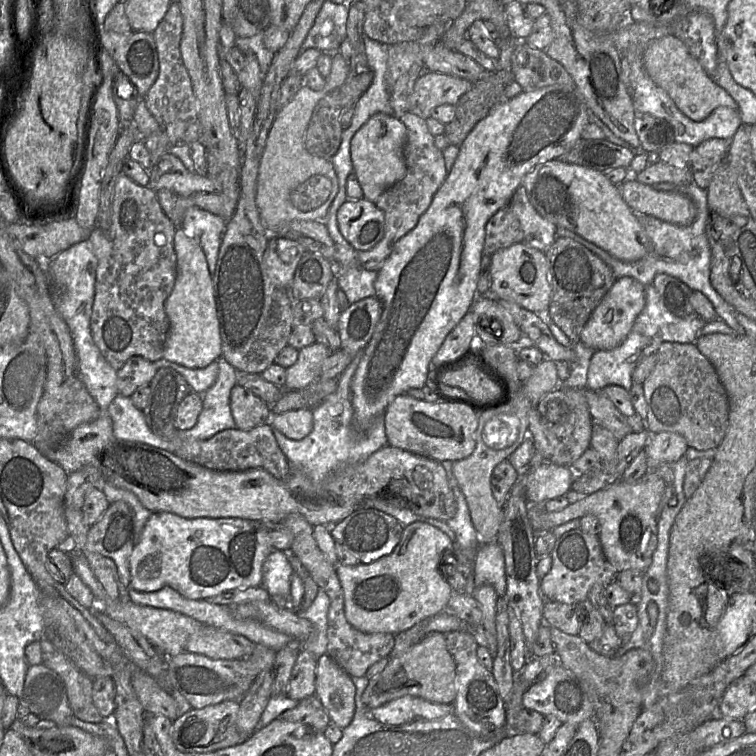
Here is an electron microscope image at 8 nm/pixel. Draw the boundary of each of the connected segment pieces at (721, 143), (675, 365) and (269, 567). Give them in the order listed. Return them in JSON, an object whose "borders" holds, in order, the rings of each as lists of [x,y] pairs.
{"borders":[[[[711,138],[694,147],[690,156],[690,169],[693,182],[699,188],[708,188],[714,172],[724,161],[729,146],[729,139]]],[[[664,342],[656,352],[658,359],[651,374],[643,383],[647,403],[645,429],[650,434],[675,432],[682,435],[687,445],[697,450],[717,448],[722,442],[729,418],[729,401],[725,388],[711,362],[700,353],[695,343]]],[[[274,549],[274,551],[272,553],[270,553],[268,555],[268,557],[266,558],[266,560],[264,561],[263,566],[262,566],[262,584],[261,584],[261,586],[265,587],[265,589],[270,594],[271,598],[274,601],[276,601],[277,604],[281,604],[281,600],[286,599],[286,600],[288,600],[288,605],[289,605],[289,597],[290,597],[290,590],[291,590],[291,577],[292,577],[293,573],[294,573],[293,568],[292,568],[291,564],[289,563],[285,552],[283,552],[281,550]]]]}

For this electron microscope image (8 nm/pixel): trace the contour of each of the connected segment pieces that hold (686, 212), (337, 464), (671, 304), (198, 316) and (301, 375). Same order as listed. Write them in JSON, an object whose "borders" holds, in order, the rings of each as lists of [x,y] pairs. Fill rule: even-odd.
{"borders":[[[[630,177],[618,185],[622,198],[637,214],[649,215],[678,226],[691,224],[696,216],[692,201],[674,192],[657,191]]],[[[361,353],[353,358],[345,371],[339,376],[337,390],[312,410],[313,429],[309,435],[301,440],[293,440],[272,427],[276,441],[291,467],[301,471],[316,482],[322,482],[336,475],[344,467],[357,464],[388,445],[384,425],[385,412],[374,419],[366,434],[358,436],[352,429],[353,407],[350,384],[360,359]]],[[[657,274],[652,284],[664,306],[673,315],[680,318],[698,316],[689,301],[692,290],[683,282],[667,274]]],[[[183,228],[176,229],[174,249],[177,256],[177,274],[174,287],[165,302],[169,331],[164,344],[163,358],[188,368],[205,368],[222,357],[213,277],[202,247],[189,237]]],[[[317,341],[300,349],[297,361],[286,368],[284,388],[301,390],[318,379],[322,362],[331,352],[327,346]]]]}

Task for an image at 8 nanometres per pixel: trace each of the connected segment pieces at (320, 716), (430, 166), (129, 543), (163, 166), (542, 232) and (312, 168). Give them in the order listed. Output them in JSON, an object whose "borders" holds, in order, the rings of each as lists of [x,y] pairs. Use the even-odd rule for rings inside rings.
{"borders":[[[[316,695],[300,700],[296,707],[284,711],[278,718],[302,723],[316,733],[323,733],[331,721],[325,707]]],[[[410,112],[397,117],[407,130],[403,149],[407,171],[402,180],[385,190],[376,200],[376,206],[385,213],[384,236],[370,250],[358,252],[360,267],[370,271],[379,271],[395,244],[416,226],[420,216],[430,206],[434,194],[447,176],[442,150],[435,146],[435,137],[429,132],[426,120]]],[[[124,501],[109,504],[101,518],[90,526],[86,550],[112,559],[121,582],[129,586],[129,558],[134,548],[134,517]]],[[[172,153],[164,154],[150,171],[149,187],[154,191],[169,189],[180,197],[196,193],[215,193],[217,188],[209,176],[190,172]]],[[[523,185],[516,189],[509,206],[520,222],[523,243],[545,252],[556,239],[557,226],[535,210]]],[[[332,54],[332,68],[324,88],[315,91],[303,85],[286,106],[277,111],[270,128],[257,177],[256,204],[270,237],[278,236],[282,225],[293,220],[326,219],[339,191],[339,181],[331,160],[311,154],[306,148],[306,131],[318,102],[342,85],[349,68],[342,54]]]]}

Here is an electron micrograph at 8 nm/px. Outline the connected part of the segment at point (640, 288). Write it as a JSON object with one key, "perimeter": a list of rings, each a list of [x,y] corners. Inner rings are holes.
{"perimeter":[[[631,277],[617,279],[591,313],[581,330],[580,341],[595,350],[616,348],[625,340],[644,306],[645,286]]]}

